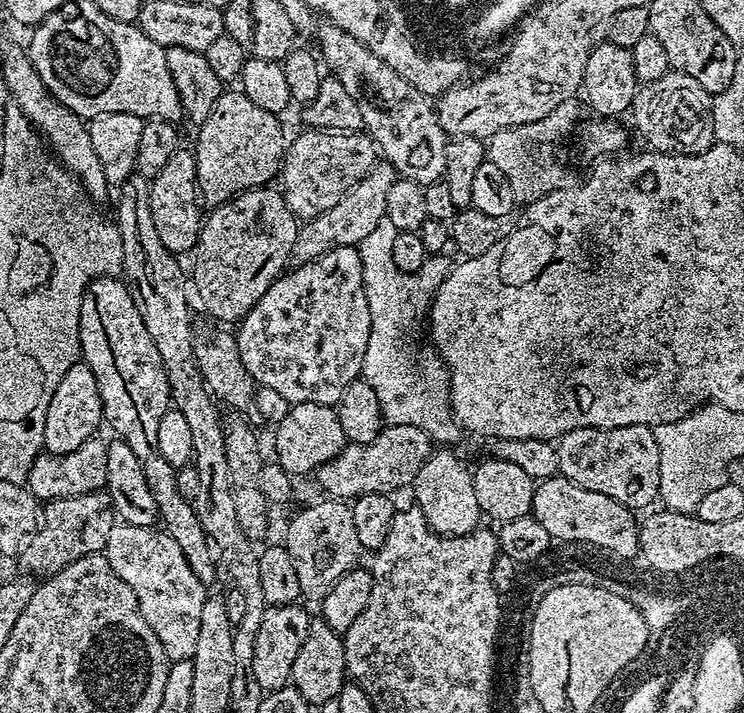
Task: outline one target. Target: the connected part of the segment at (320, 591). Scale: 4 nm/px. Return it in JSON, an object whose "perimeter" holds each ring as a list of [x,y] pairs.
{"perimeter":[[[323,498],[317,504],[304,508],[288,524],[288,533],[282,543],[294,558],[294,571],[298,573],[301,597],[309,596],[313,602],[324,599],[325,594],[349,570],[361,563],[362,549],[358,542],[358,530],[354,530],[354,514],[343,500]]]}

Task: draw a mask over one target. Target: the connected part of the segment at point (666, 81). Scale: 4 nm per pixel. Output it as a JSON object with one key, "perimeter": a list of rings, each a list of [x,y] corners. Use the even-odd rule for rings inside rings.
{"perimeter":[[[669,70],[662,78],[637,87],[630,109],[631,127],[640,131],[647,147],[654,152],[671,152],[674,156],[696,156],[717,143],[712,121],[712,96],[690,74]]]}

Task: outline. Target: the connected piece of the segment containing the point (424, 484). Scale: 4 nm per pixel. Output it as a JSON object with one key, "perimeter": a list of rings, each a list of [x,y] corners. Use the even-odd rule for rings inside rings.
{"perimeter":[[[448,446],[437,447],[426,458],[414,481],[415,507],[422,510],[426,522],[439,536],[464,536],[482,524],[482,513],[474,494],[472,472],[464,469],[463,462],[452,451]]]}

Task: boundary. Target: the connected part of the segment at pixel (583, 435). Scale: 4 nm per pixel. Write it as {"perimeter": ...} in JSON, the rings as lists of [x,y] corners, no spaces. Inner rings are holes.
{"perimeter":[[[649,425],[570,430],[555,441],[555,446],[559,475],[582,486],[582,490],[606,494],[606,498],[614,498],[633,510],[657,503],[660,495],[658,442],[655,431]]]}

